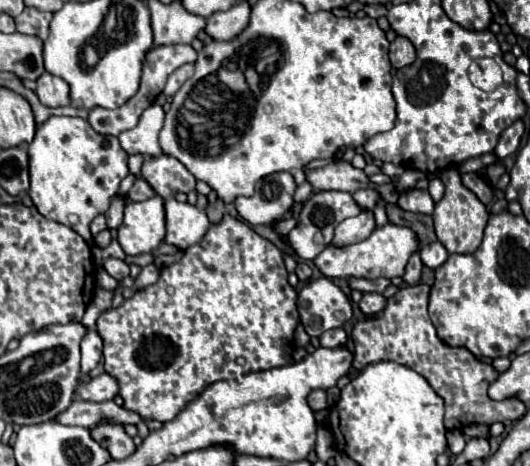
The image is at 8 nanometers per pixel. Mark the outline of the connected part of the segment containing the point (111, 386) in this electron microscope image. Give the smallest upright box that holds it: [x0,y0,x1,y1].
[78,373,118,401]

